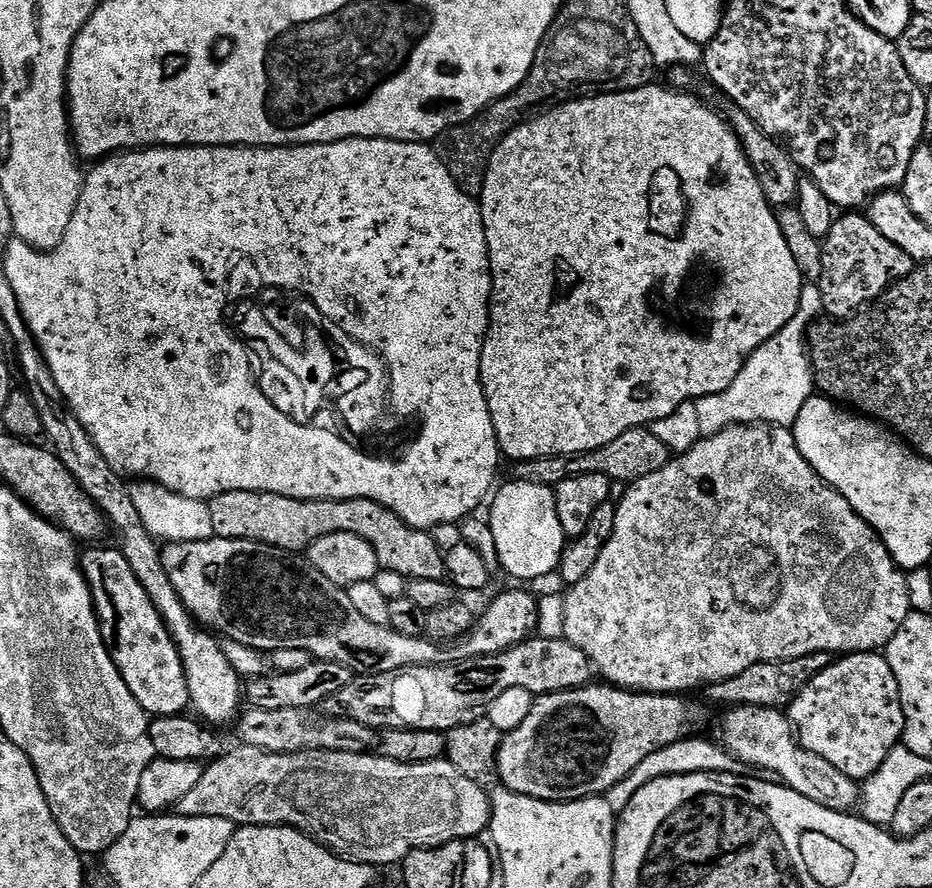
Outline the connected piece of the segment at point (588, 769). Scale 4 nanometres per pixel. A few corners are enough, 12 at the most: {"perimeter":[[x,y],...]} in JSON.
{"perimeter":[[607,682],[507,733],[518,796],[604,796],[708,724],[707,703]]}

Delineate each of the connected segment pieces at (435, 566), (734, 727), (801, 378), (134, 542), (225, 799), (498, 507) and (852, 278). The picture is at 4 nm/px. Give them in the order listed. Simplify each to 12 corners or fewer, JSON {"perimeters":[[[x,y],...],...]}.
{"perimeters":[[[234,490],[216,535],[303,553],[358,534],[389,572],[442,580],[446,552],[373,500]],[[741,704],[723,747],[835,812],[861,785],[805,748],[787,711]],[[809,295],[729,388],[695,401],[705,433],[795,425],[814,394]],[[76,418],[68,448],[85,492],[183,660],[209,723],[241,711],[244,682],[174,590],[125,477]],[[245,743],[175,815],[282,824],[399,865],[489,831],[446,758]],[[553,485],[495,493],[495,549],[518,580],[557,571],[566,537]],[[867,215],[839,217],[828,308],[837,321],[912,275]]]}

